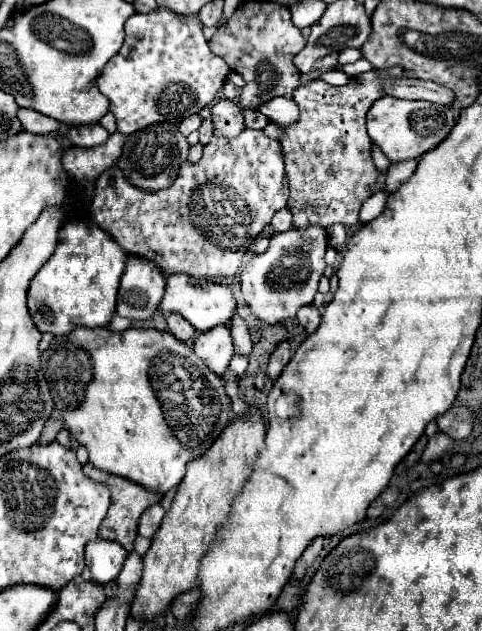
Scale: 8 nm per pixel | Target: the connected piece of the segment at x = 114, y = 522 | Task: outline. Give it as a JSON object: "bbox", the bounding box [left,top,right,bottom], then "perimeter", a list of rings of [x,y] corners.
{"bbox":[83,463,161,553],"perimeter":[[[89,463],[83,465],[83,473],[89,479],[93,479],[93,481],[103,483],[111,491],[111,507],[109,507],[109,513],[105,515],[105,519],[103,519],[103,525],[99,527],[99,537],[105,539],[105,541],[117,541],[117,543],[121,543],[131,553],[133,551],[133,541],[137,537],[137,521],[139,521],[141,513],[149,505],[159,503],[161,497],[151,493],[151,491],[147,491],[147,489],[143,489],[143,487],[139,487],[139,485],[135,485],[135,483],[131,483],[131,481],[127,481],[127,479],[123,479],[123,477],[115,477],[111,473],[103,473],[103,471],[95,469]]]}

